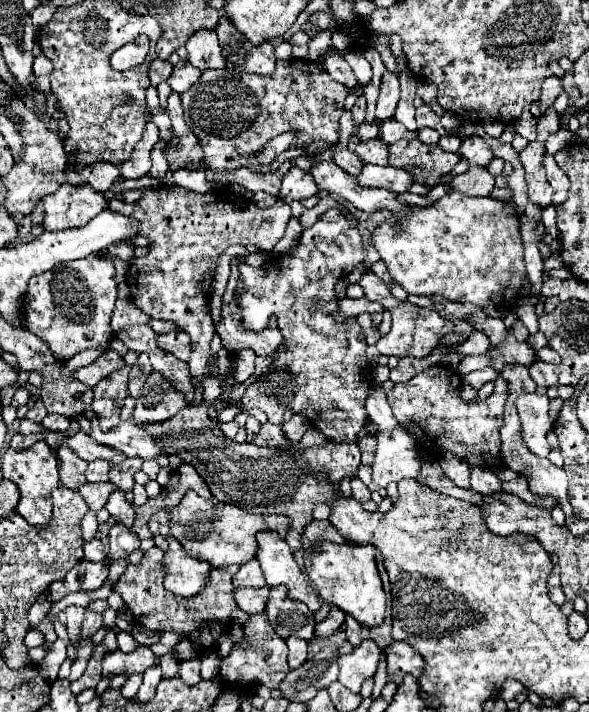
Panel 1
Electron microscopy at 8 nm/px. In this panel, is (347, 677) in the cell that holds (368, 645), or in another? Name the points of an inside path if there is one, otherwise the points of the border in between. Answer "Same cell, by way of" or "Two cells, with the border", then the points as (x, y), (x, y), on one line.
Same cell, by way of (359, 661)

